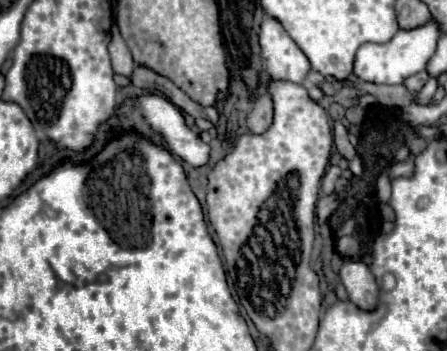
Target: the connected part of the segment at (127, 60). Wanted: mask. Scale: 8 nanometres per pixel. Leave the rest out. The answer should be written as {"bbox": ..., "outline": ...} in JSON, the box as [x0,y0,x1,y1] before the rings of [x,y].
{"bbox":[110,24,134,76],"outline":[[[116,24],[112,26],[112,42],[110,42],[110,60],[112,60],[112,70],[116,74],[122,74],[122,76],[130,76],[132,74],[132,68],[134,68],[134,60],[132,60],[132,54],[126,46],[126,42],[122,40]]]}

